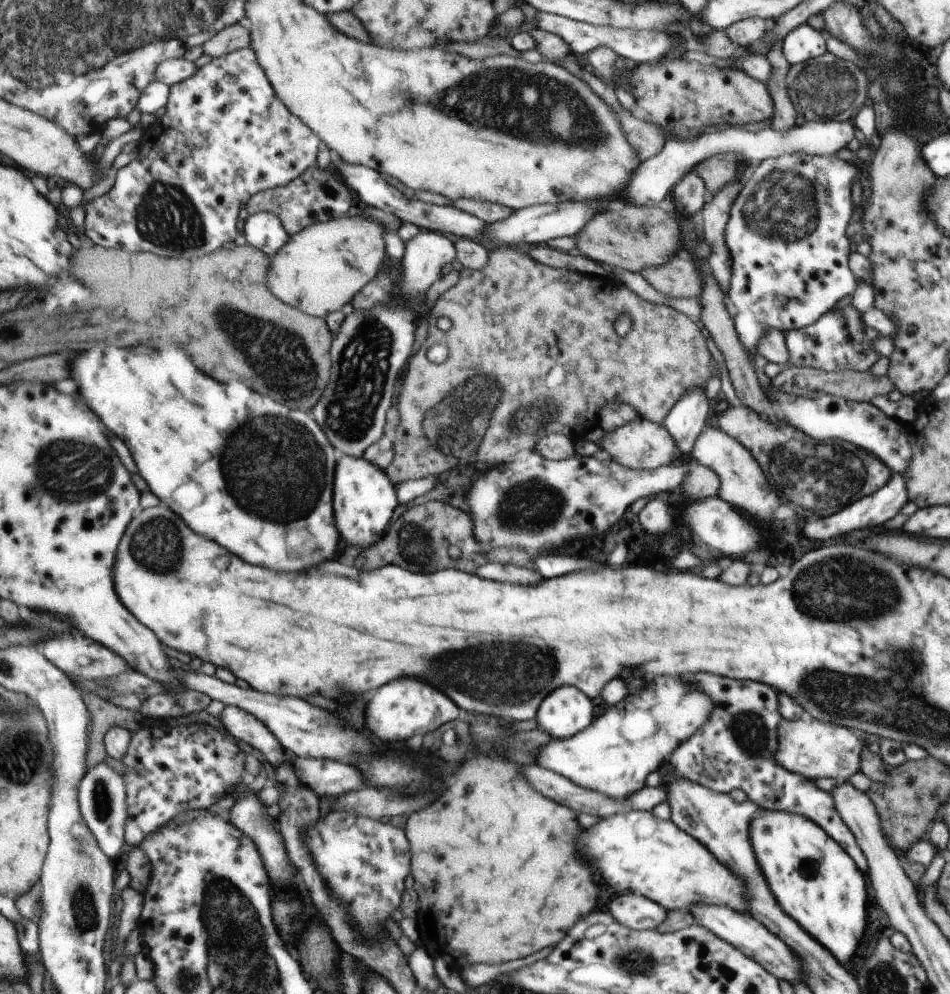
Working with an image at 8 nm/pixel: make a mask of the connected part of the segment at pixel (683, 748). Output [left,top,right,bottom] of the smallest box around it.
[666,672,869,872]

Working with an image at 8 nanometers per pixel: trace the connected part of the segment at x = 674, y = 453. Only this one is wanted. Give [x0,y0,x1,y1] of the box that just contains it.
[597,418,682,470]

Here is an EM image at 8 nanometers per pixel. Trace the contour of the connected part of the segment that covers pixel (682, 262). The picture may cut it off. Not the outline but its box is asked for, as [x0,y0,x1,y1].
[639,257,702,299]

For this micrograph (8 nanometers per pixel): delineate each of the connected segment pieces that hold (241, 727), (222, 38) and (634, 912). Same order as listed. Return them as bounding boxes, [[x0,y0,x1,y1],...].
[[218,705,286,769],[203,22,252,59],[609,893,669,930]]

